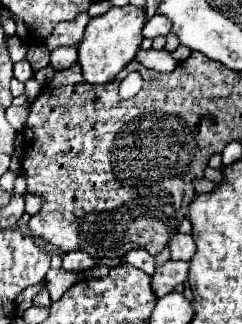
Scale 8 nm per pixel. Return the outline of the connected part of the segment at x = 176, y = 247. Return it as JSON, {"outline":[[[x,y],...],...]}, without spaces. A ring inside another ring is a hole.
{"outline":[[[177,233],[177,235],[173,235],[173,239],[169,241],[169,249],[171,249],[171,259],[189,261],[189,259],[195,255],[195,241],[193,241],[191,235]]]}

